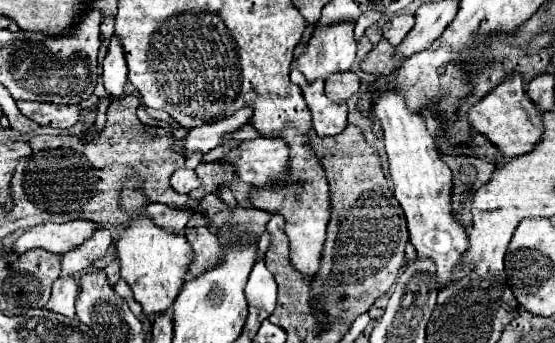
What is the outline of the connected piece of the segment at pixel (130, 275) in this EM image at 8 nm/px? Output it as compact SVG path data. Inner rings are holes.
M131 168L125 176L125 184L121 188L121 210L127 214L133 214L135 218L129 220L121 236L115 240L115 254L121 264L121 278L131 286L135 300L143 306L145 314L159 314L173 306L179 288L185 282L187 264L191 262L191 244L187 242L185 234L175 234L167 228L157 226L147 216L149 200L141 190L141 176L135 168ZM127 184L135 184L135 188L129 188Z

